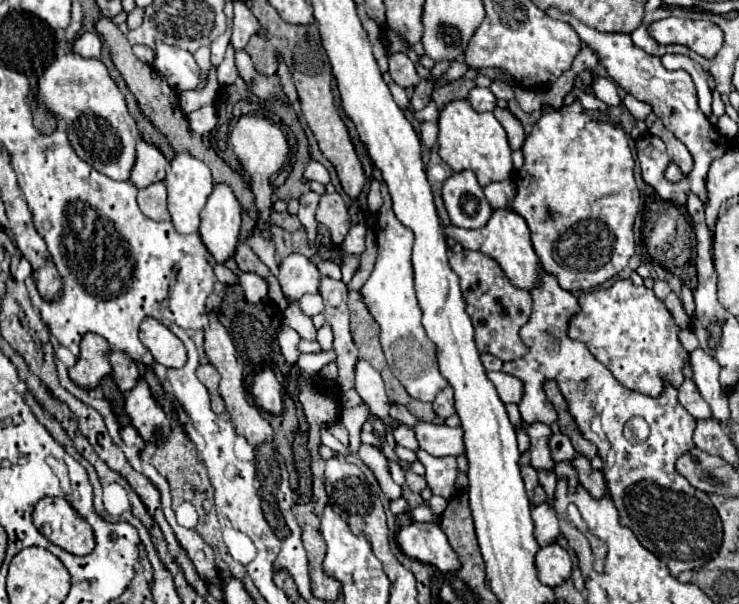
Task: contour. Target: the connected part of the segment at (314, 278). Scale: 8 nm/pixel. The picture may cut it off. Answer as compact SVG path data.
M290 254L280 264L278 280L282 284L284 294L290 300L298 300L304 294L318 294L320 286L320 270L318 266L304 254Z

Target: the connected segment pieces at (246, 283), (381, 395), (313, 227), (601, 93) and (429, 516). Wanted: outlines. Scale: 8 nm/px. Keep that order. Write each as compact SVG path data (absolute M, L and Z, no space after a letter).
M229 258L223 263L224 266L232 270L246 294L246 300L248 302L262 302L268 294L268 284L256 276L256 274L248 274L248 272L242 272L240 268L237 267L237 264L233 258Z
M360 362L356 366L356 386L354 388L378 418L386 418L384 382L380 374L368 362Z
M308 192L308 194L304 194L304 196L300 198L300 212L298 212L298 218L300 218L302 226L306 228L310 242L314 242L316 230L318 230L318 222L314 220L318 202L320 202L320 196L318 196L316 192Z
M596 76L594 82L592 82L592 88L594 88L594 94L602 102L606 102L608 106L618 106L620 104L620 96L618 96L618 92L614 92L614 84L608 78Z
M424 503L420 506L420 508L416 508L411 512L412 518L416 520L416 522L434 522L434 524L438 524L438 514L433 514L429 508L429 506Z

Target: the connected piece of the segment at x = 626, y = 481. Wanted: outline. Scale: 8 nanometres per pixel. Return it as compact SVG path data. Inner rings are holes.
M544 272L530 294L532 314L520 328L520 338L528 352L518 360L504 362L504 372L524 382L524 398L518 404L522 420L528 424L544 422L548 426L556 420L556 412L542 388L546 380L554 380L571 416L580 426L580 432L586 440L596 444L598 454L604 460L604 478L614 506L620 512L620 524L628 526L644 548L666 562L674 576L684 570L702 568L716 556L722 544L722 520L708 494L690 486L676 470L676 460L694 448L692 434L696 428L696 420L678 402L676 388L664 384L662 394L650 398L620 386L612 372L600 364L582 342L568 338L568 322L580 312L578 298L572 292L562 290L552 274ZM634 416L644 418L650 426L650 436L642 444L632 444L622 434L624 424ZM594 424L598 424L600 430L594 430ZM650 460L658 462L658 474L642 472Z

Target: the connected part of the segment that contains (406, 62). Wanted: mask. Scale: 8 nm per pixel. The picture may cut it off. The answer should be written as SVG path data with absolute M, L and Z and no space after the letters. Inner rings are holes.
M404 52L390 54L388 62L390 62L390 76L392 76L392 80L398 86L408 88L408 86L416 86L418 84L420 76L416 72L416 66L414 66L414 62Z

